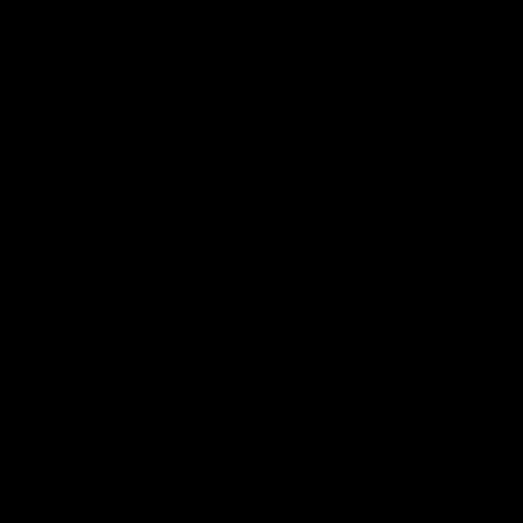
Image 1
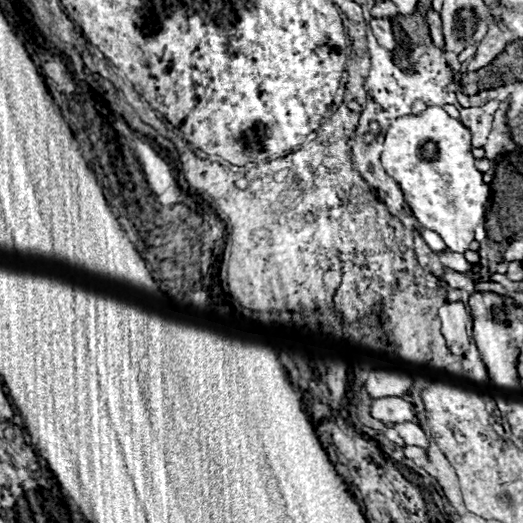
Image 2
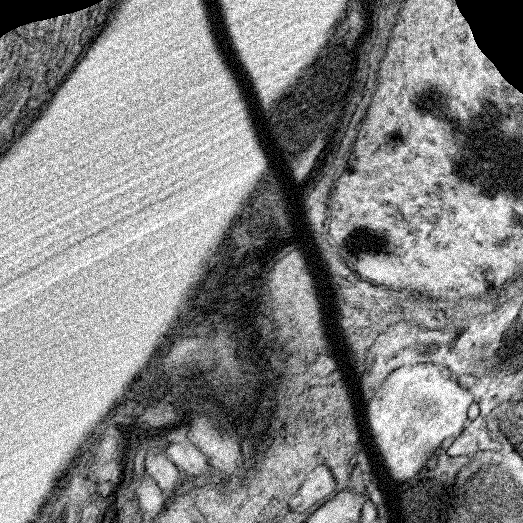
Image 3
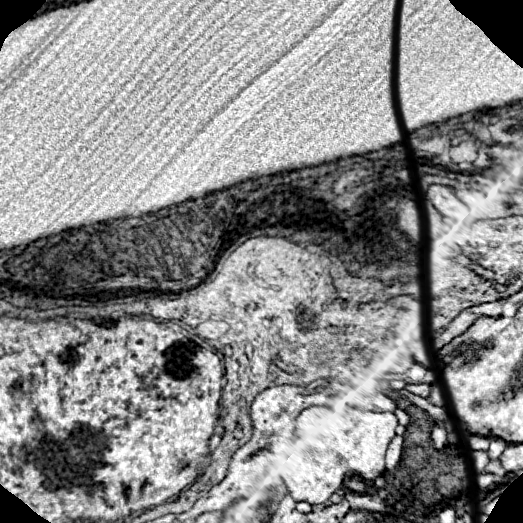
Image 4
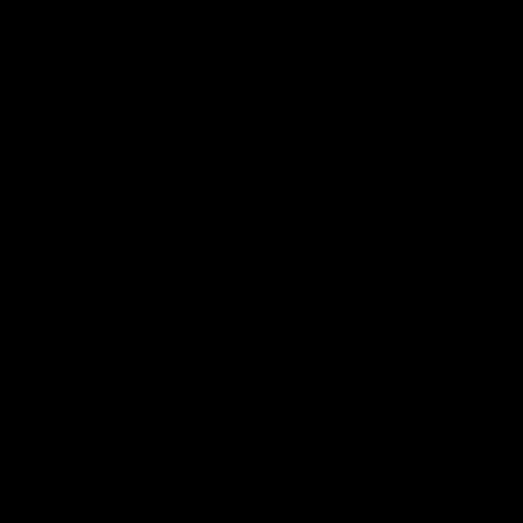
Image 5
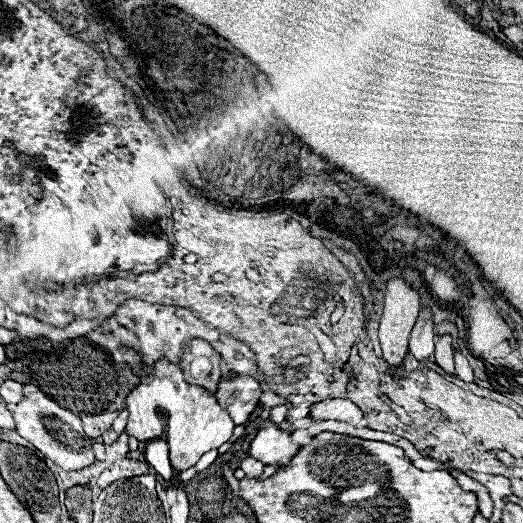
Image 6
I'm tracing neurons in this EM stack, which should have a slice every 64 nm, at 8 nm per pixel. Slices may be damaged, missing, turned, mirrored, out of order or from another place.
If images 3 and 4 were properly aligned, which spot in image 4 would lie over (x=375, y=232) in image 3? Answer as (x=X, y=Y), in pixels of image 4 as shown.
(x=170, y=361)

